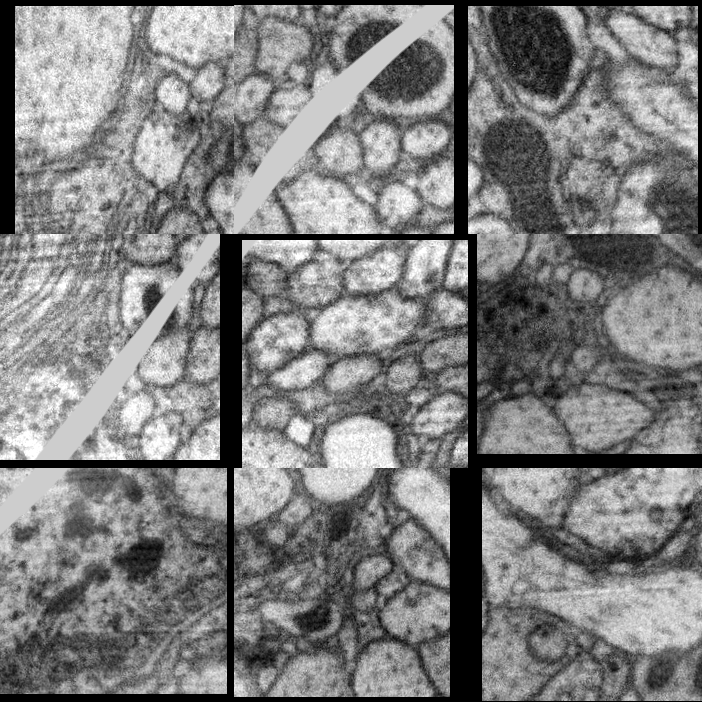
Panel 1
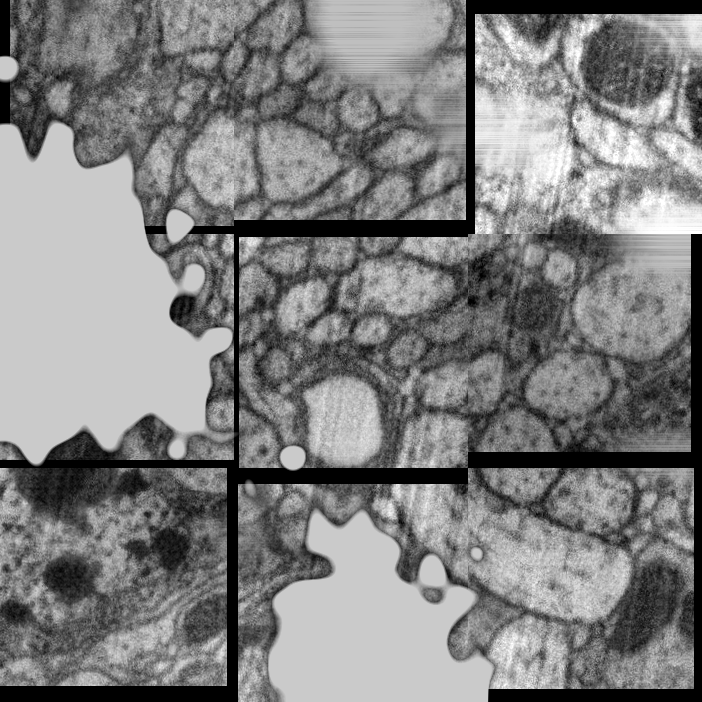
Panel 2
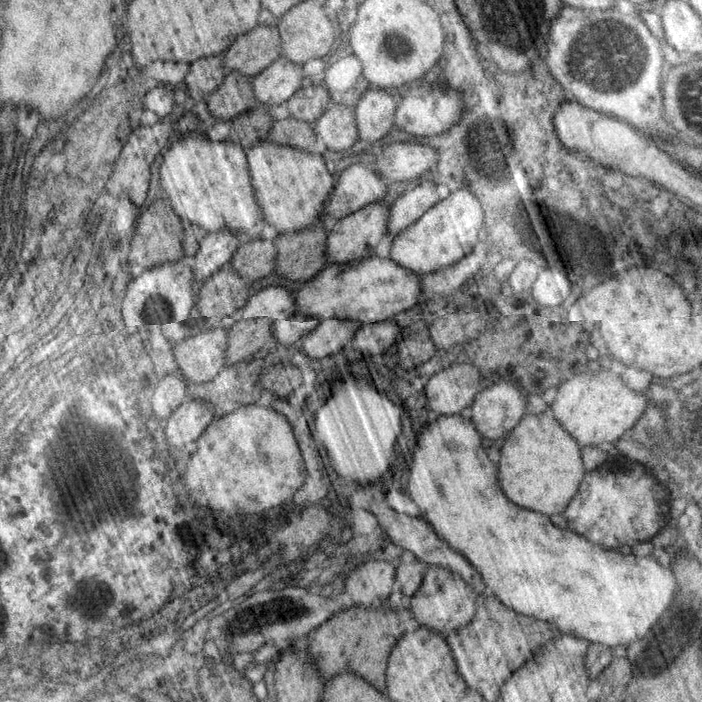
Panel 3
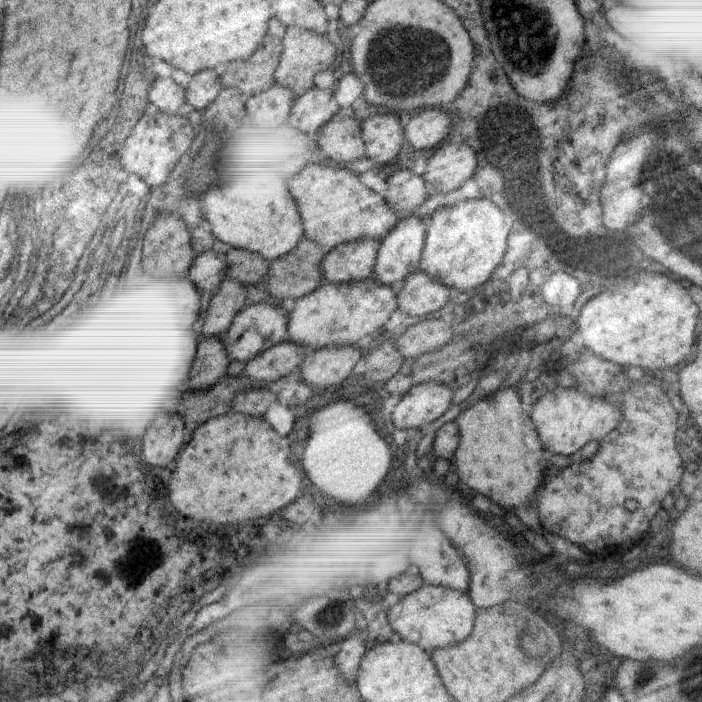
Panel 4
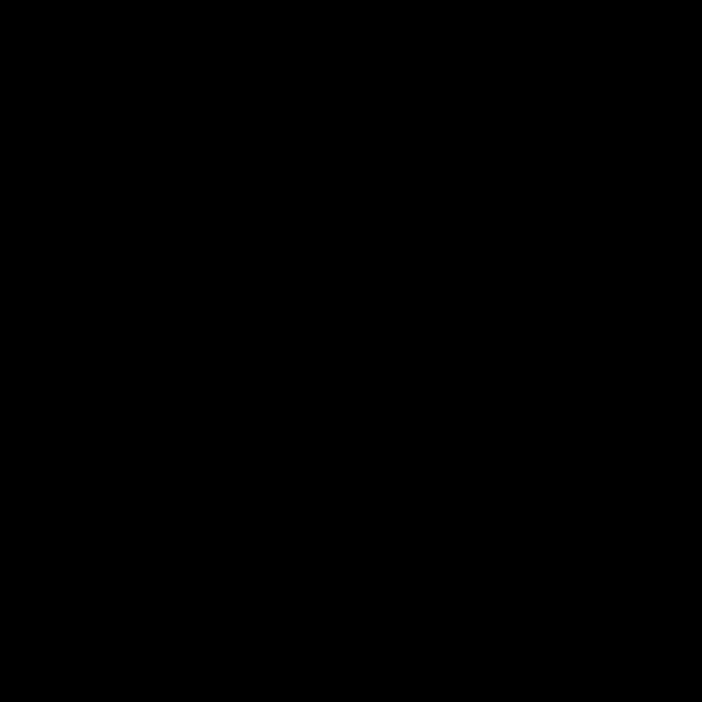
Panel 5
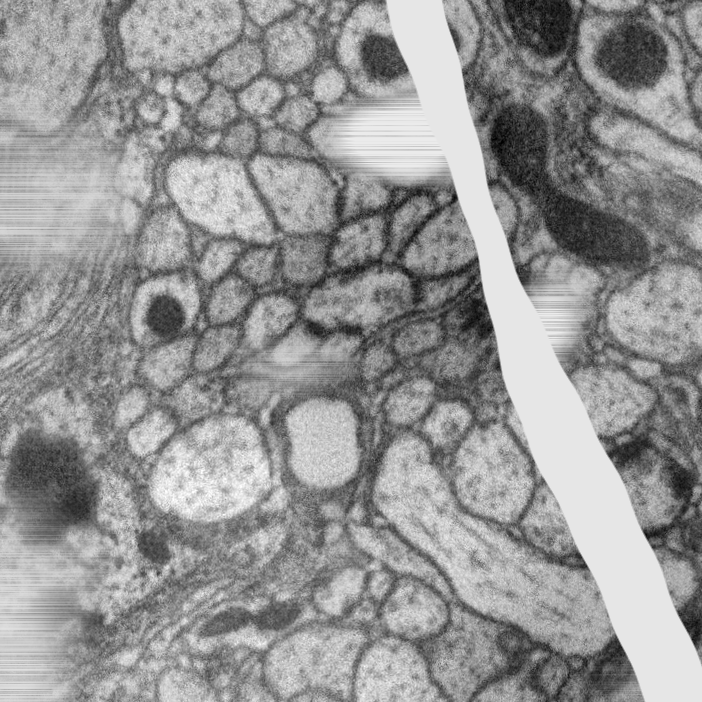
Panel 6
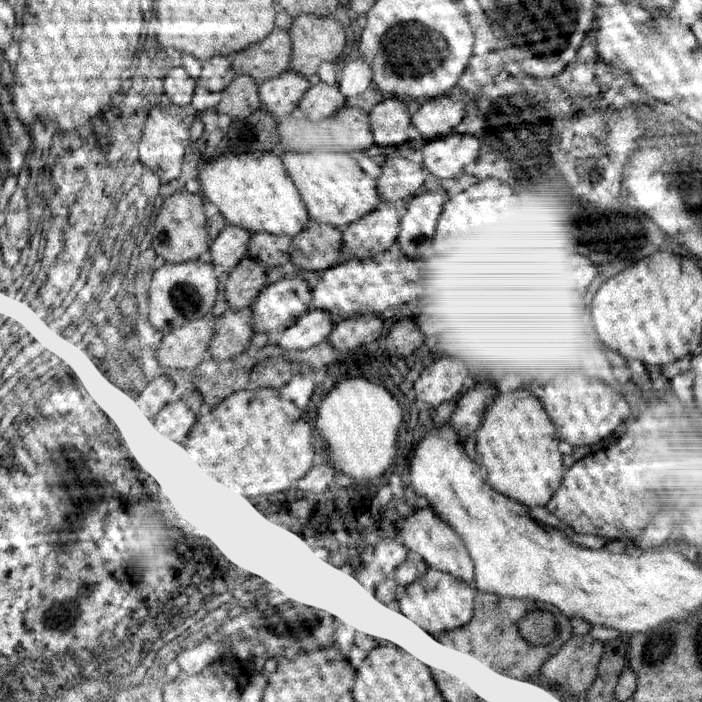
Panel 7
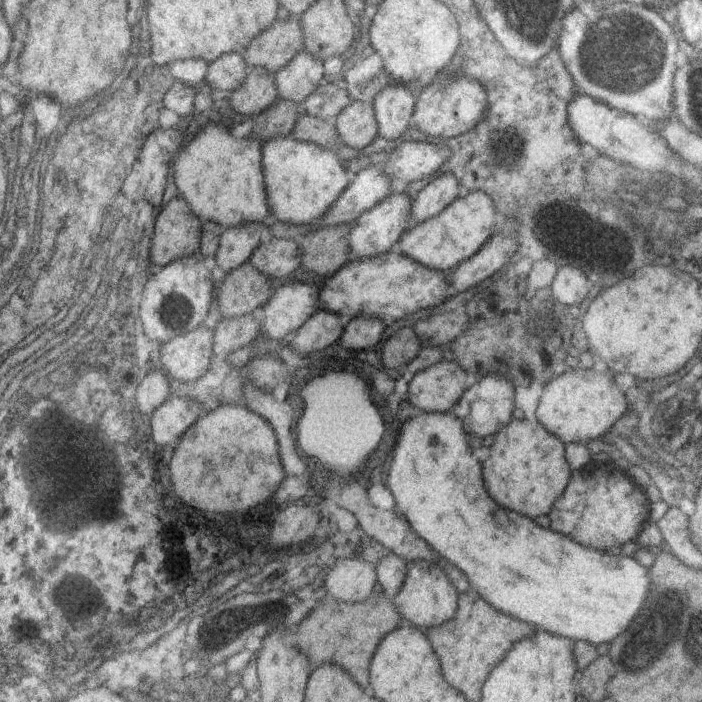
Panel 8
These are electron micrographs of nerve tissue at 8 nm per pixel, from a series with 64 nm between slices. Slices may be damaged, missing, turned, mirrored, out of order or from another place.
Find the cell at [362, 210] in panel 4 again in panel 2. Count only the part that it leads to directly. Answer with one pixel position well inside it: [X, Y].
[296, 162]

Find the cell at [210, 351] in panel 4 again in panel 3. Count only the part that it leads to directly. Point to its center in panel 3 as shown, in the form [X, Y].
[247, 336]

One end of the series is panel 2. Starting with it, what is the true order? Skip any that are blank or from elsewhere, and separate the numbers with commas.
2, 8, 3, 6, 7, 1, 4

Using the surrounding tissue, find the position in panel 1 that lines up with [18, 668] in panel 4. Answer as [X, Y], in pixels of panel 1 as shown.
[12, 662]

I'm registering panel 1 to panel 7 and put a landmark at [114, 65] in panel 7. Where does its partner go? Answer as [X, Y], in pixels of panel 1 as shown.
[105, 81]

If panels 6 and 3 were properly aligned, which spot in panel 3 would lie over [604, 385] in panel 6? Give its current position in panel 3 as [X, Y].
[593, 394]

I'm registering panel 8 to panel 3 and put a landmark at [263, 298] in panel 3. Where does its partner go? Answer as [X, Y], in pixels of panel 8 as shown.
[280, 297]

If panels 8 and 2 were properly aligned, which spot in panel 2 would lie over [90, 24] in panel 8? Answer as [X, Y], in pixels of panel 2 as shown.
[100, 15]

